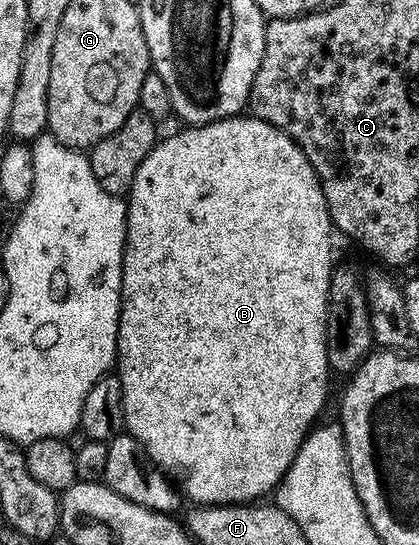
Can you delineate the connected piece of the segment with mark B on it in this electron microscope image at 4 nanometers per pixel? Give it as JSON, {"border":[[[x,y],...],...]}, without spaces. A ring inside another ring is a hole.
{"border":[[[247,114],[232,116],[230,120],[218,120],[212,124],[187,126],[176,136],[169,136],[165,140],[160,139],[151,148],[141,166],[137,168],[133,186],[127,195],[127,222],[126,242],[123,244],[123,273],[121,274],[121,302],[119,303],[119,329],[117,330],[117,375],[121,382],[121,394],[123,395],[123,426],[126,435],[140,444],[145,454],[160,470],[166,474],[168,480],[179,489],[184,497],[191,499],[192,505],[200,504],[249,504],[258,501],[266,494],[274,493],[283,481],[283,476],[289,470],[293,458],[297,458],[297,450],[303,445],[303,439],[307,437],[313,425],[320,419],[319,411],[327,400],[327,295],[331,285],[331,232],[333,225],[331,215],[325,202],[325,194],[319,185],[317,174],[313,166],[305,158],[305,154],[288,136],[275,126],[269,125],[264,120],[259,120]]]}

